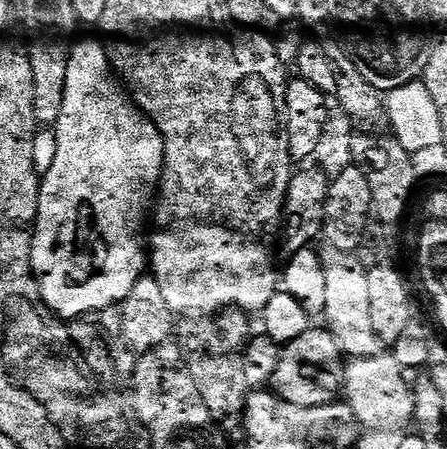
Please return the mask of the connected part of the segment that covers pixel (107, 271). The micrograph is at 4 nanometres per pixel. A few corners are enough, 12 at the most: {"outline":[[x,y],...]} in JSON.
{"outline":[[101,40],[70,46],[32,268],[63,319],[121,306],[164,141]]}

